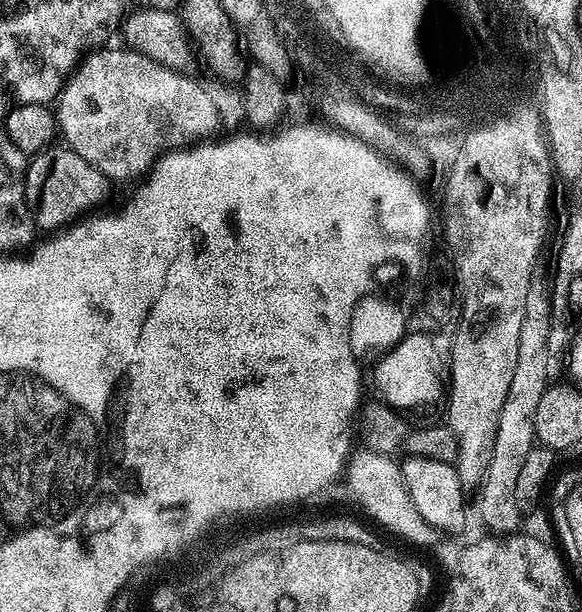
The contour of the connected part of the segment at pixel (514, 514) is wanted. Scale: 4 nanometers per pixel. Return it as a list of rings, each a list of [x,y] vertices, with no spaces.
[[[546,318],[521,321],[521,335],[517,341],[517,363],[513,369],[513,379],[509,381],[509,391],[505,405],[501,405],[501,417],[497,425],[497,441],[493,441],[493,457],[483,475],[483,481],[477,488],[479,494],[479,519],[491,533],[511,533],[521,518],[521,512],[515,500],[517,476],[521,473],[521,464],[529,457],[531,448],[536,446],[535,414],[537,401],[547,391],[547,329]]]

